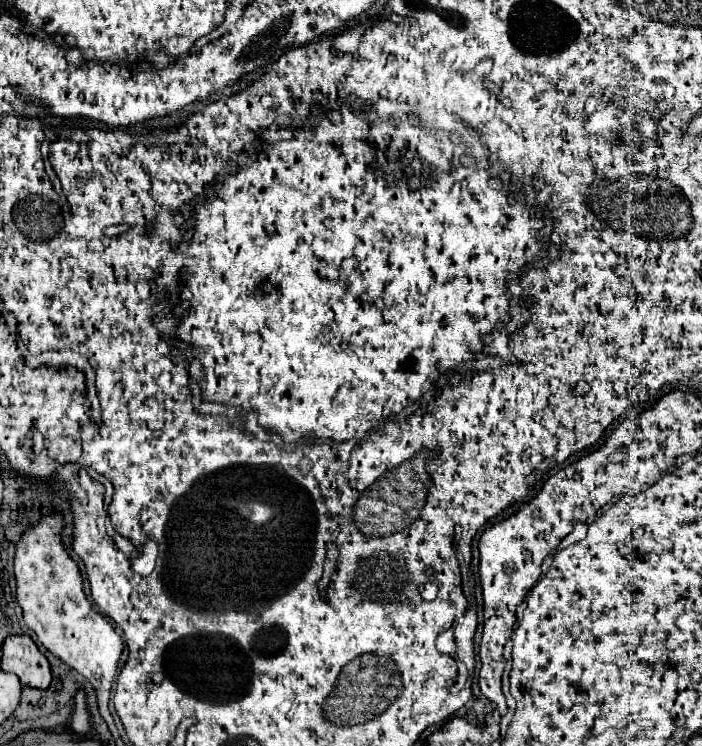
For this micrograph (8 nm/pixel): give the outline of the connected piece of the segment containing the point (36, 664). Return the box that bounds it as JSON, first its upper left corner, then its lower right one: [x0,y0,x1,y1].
[1,636,51,688]

